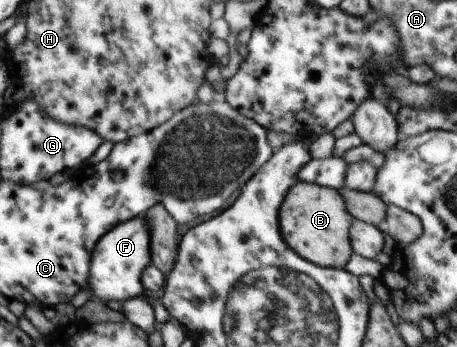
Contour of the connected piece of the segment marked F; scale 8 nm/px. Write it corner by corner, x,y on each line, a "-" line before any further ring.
144,216
124,221
100,238
92,252
87,281
93,299
102,303
114,302
119,306
128,300
144,297
145,289
141,277
142,272
152,264
150,244
150,232

